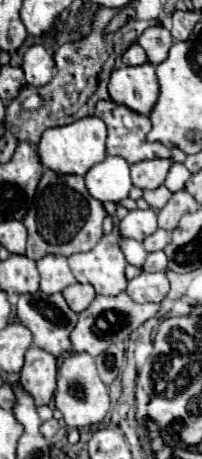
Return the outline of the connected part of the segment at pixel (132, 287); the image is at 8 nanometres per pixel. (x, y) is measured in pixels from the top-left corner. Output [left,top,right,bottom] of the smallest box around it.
[127,273,169,303]

